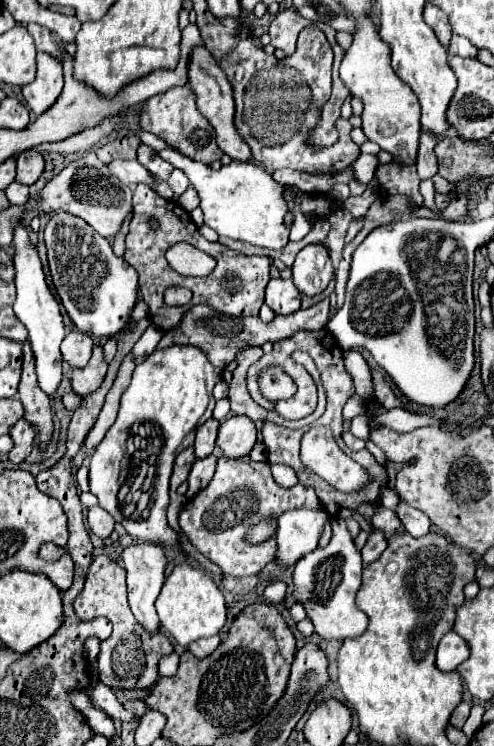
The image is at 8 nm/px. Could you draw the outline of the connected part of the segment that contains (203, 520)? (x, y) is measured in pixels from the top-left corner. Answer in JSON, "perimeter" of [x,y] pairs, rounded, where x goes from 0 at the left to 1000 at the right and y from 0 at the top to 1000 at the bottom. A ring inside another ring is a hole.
{"perimeter":[[[443,614],[431,643],[415,657],[407,657],[362,689],[362,705],[383,718],[387,729],[431,756],[439,756],[451,769],[464,772],[508,772],[524,769],[557,745],[557,721],[532,727],[532,732],[500,732],[496,716],[504,705],[540,694],[545,689],[573,689],[593,681],[646,681],[646,668],[630,651],[597,649],[589,654],[565,651],[549,641],[545,622],[520,622],[504,614]]]}

